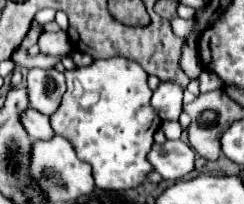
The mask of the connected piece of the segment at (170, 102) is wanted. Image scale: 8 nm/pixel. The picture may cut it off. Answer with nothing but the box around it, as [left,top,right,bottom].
[150,83,182,121]

